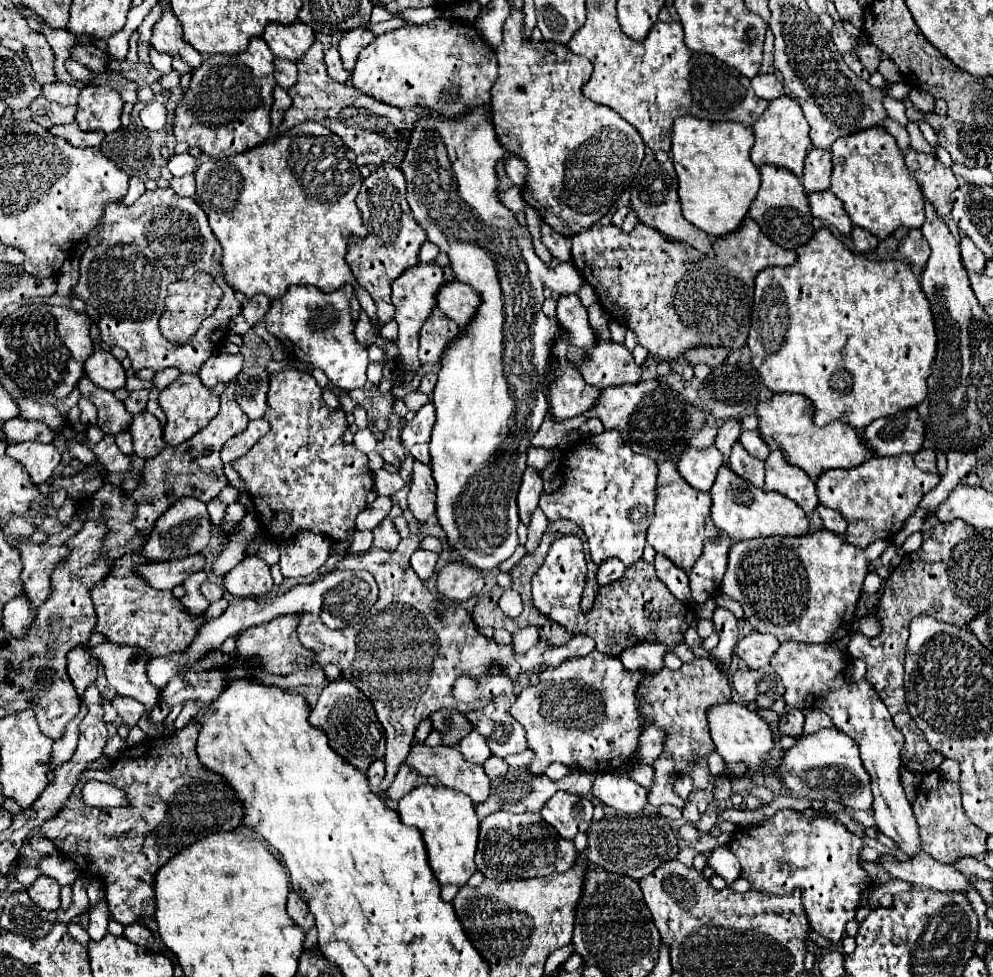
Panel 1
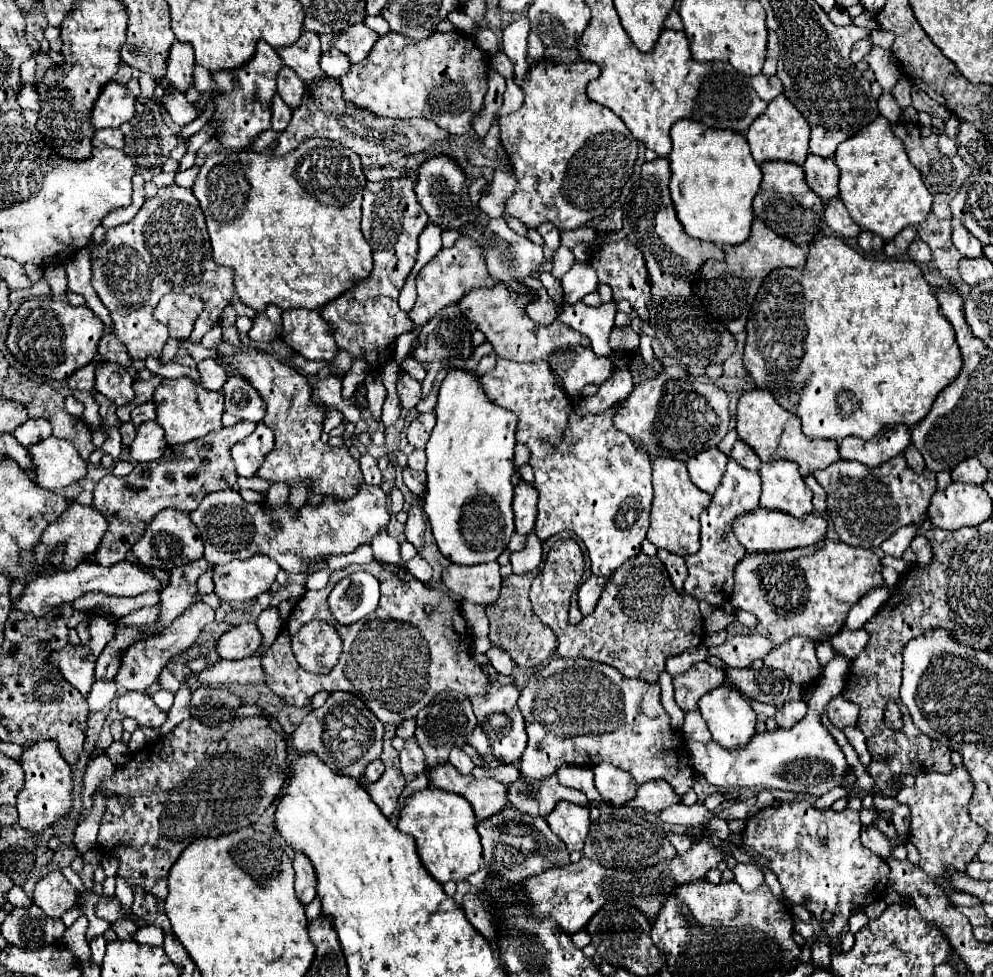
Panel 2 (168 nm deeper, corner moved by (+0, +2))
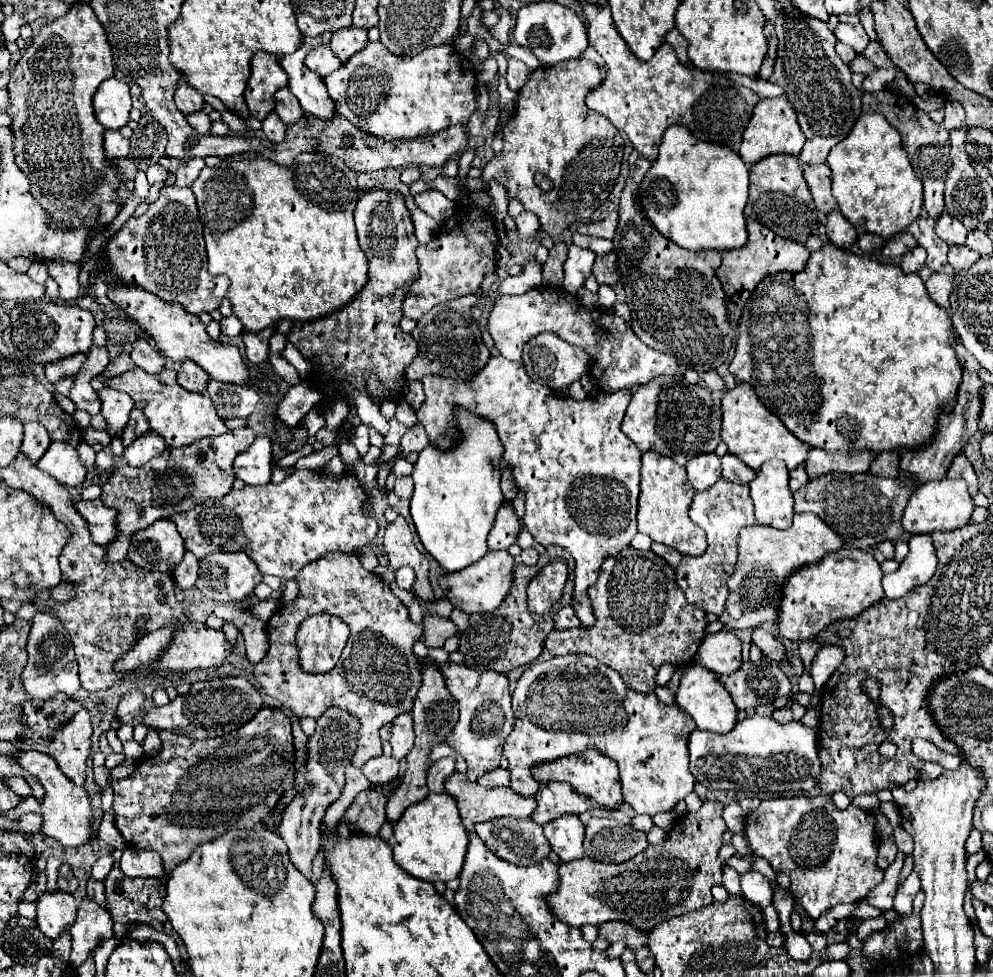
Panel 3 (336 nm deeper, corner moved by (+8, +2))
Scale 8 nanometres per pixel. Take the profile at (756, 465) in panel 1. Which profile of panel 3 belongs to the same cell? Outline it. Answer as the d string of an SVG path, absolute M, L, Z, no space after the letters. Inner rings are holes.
M720 478L712 488L696 492L694 502L690 506L690 518L696 522L708 536L708 548L702 556L684 556L680 566L676 568L676 584L684 590L688 602L704 612L718 614L724 610L724 602L728 596L728 578L734 574L736 564L736 540L738 532L744 526L756 524L754 506L748 494L748 486L730 484L730 480Z

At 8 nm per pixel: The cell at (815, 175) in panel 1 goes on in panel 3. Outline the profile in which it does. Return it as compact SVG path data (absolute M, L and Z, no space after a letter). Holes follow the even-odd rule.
M802 164L804 178L812 192L814 204L820 212L832 212L836 208L836 200L830 192L830 166L824 164Z

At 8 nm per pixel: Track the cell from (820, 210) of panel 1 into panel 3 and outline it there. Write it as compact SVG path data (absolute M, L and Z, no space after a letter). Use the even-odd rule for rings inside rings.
M834 210L834 212L828 214L826 232L828 232L830 242L836 244L838 248L848 248L848 246L852 246L852 242L854 242L856 236L858 236L856 228L854 228L838 210Z

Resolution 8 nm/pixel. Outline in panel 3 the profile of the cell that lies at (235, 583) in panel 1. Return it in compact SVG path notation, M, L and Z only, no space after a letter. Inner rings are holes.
M216 552L200 562L196 588L214 602L242 602L262 578L258 564L246 552Z

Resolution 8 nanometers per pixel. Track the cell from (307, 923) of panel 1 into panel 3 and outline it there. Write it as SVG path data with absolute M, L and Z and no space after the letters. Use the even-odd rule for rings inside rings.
M328 708L322 718L316 720L316 732L308 738L306 742L306 786L304 790L298 792L298 796L286 806L284 810L284 818L280 822L280 836L284 838L286 846L288 846L288 854L290 854L290 862L294 862L294 866L304 874L304 876L312 876L312 860L318 854L318 840L320 840L320 820L324 818L326 808L338 800L340 790L344 786L344 768L350 766L352 754L354 754L354 746L352 742L356 742L358 738L358 720L354 720L354 716L350 716L348 712L342 712L342 708Z

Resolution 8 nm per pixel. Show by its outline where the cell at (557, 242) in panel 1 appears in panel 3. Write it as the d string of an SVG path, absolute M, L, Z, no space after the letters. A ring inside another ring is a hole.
M522 212L516 218L516 226L518 226L518 234L528 240L536 240L538 232L542 230L542 226L538 224L538 216L534 216L534 212Z

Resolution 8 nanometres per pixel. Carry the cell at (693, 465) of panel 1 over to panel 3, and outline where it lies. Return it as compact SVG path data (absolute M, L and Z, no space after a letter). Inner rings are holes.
M714 452L694 456L694 460L686 464L686 472L694 490L706 490L720 478L720 458Z

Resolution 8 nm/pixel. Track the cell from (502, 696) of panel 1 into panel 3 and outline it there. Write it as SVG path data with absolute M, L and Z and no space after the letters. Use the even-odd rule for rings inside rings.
M446 662L442 666L442 672L444 672L446 688L460 704L460 720L454 726L452 734L446 738L446 742L466 760L468 764L466 776L470 776L470 780L476 780L500 766L500 760L504 756L502 748L506 744L506 736L510 736L514 728L508 678L494 670L476 670L470 668L468 664L454 664L454 662Z

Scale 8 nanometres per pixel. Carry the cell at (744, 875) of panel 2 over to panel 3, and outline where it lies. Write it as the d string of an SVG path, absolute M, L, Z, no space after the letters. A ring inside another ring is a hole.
M758 872L742 874L740 888L742 888L744 898L758 904L760 908L766 908L772 904L772 888L770 888L770 882L762 874L758 874Z

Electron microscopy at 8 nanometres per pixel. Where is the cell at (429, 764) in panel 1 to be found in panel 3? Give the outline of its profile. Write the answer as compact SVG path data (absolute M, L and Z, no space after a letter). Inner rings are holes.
M454 772L450 778L446 778L444 790L456 798L458 808L460 808L460 816L466 824L468 830L472 830L472 824L478 822L486 822L492 818L500 818L500 816L514 816L514 818L530 818L530 814L536 808L536 798L524 798L516 792L512 792L512 788L482 788L476 782L470 782L466 774L462 772Z

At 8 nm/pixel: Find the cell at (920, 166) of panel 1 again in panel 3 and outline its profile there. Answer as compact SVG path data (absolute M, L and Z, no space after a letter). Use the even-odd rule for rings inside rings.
M888 88L882 92L866 92L862 96L862 110L884 114L886 120L898 130L898 134L902 136L902 148L906 150L916 176L924 184L924 208L930 218L938 220L938 216L942 216L942 212L944 212L944 184L946 184L948 172L952 168L952 160L948 156L948 150L950 150L948 126L932 122L924 110L916 108L914 104L910 104L906 98L900 98L900 96L902 94L896 94Z

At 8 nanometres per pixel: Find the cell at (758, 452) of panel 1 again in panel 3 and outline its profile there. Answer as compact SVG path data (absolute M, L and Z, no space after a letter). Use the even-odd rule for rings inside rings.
M726 452L722 456L722 476L728 478L730 482L742 482L742 484L750 484L756 476L756 472L752 468L746 468L746 464L742 460L738 460L738 456Z

